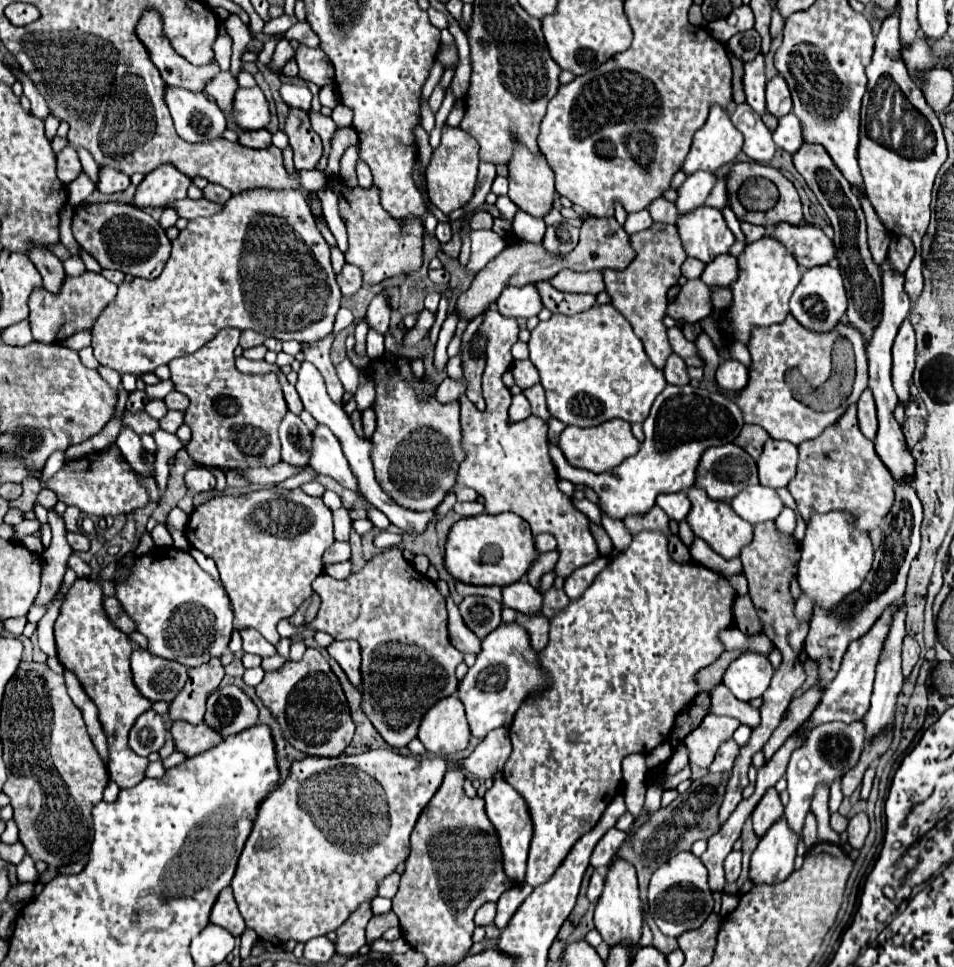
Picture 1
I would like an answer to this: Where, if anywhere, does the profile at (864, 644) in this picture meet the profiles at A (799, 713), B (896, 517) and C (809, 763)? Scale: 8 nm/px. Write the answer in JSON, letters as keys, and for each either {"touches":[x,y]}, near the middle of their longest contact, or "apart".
{"A":{"touches":[809,713]},"B":{"touches":[850,643]},"C":{"touches":[833,721]}}

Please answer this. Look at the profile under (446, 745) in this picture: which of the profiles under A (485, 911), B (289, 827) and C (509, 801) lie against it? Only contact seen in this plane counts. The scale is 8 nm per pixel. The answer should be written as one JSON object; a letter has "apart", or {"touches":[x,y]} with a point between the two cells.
{"A":"apart","B":{"touches":[439,756]},"C":"apart"}

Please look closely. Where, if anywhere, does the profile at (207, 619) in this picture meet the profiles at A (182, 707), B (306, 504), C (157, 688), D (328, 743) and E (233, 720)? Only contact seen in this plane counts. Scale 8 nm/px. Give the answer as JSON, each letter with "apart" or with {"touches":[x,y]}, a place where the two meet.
{"A":{"touches":[203,663]},"B":{"touches":[230,606]},"C":{"touches":[166,659]},"D":"apart","E":"apart"}

